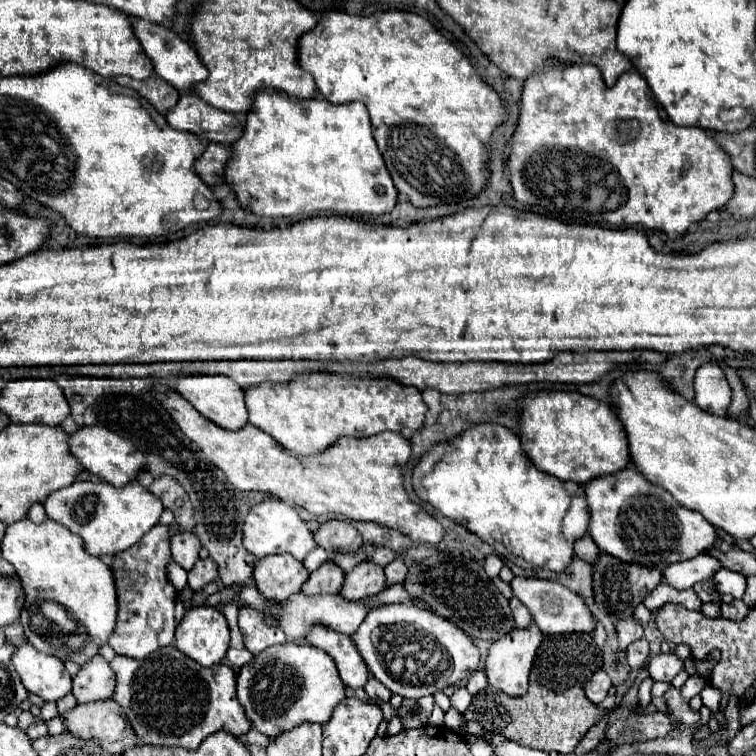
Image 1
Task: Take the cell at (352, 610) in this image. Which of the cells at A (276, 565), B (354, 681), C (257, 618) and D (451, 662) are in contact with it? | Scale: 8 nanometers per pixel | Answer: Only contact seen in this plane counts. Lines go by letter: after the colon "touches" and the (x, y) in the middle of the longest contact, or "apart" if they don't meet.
A: touches (290, 596)
B: touches (326, 625)
C: touches (279, 624)
D: touches (359, 624)

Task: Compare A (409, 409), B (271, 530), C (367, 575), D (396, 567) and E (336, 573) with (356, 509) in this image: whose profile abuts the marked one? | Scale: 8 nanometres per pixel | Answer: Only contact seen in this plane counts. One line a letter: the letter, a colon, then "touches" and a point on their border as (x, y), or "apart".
A: touches (320, 450)
B: touches (282, 500)
C: apart
D: apart
E: apart

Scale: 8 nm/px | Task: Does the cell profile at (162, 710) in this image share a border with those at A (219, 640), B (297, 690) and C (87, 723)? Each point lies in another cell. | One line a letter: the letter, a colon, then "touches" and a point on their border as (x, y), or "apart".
A: touches (193, 659)
B: touches (241, 703)
C: touches (126, 719)

